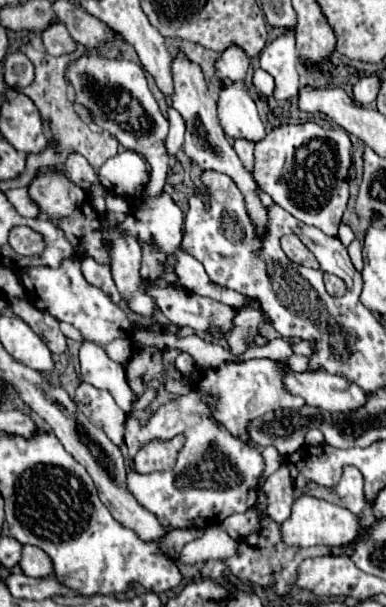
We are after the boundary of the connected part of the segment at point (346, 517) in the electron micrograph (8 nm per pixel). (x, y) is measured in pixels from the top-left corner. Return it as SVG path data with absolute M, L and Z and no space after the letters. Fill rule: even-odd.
M298 495L294 499L290 519L282 523L282 531L284 531L284 539L288 539L288 543L298 547L312 547L312 545L340 547L358 539L362 533L362 525L358 515L354 515L352 511L340 505L334 505L324 499L316 499L312 495Z

